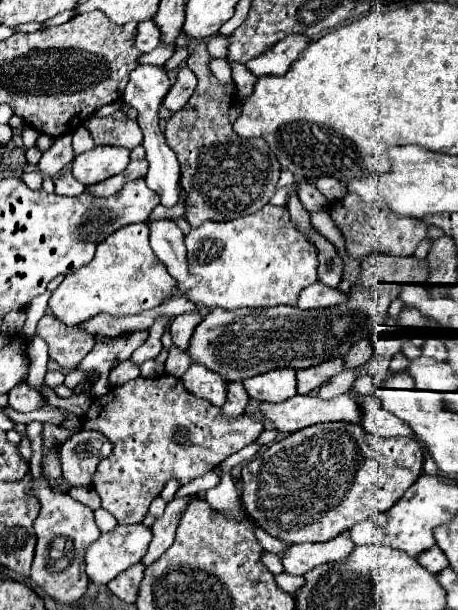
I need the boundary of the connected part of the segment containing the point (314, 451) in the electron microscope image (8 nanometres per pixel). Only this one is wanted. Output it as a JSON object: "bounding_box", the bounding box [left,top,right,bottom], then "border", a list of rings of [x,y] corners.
{"bounding_box":[242,424,424,544],"border":[[[318,424],[272,444],[242,468],[242,504],[248,516],[274,538],[288,544],[328,542],[376,512],[390,510],[420,478],[422,466],[424,452],[412,436],[378,438],[358,424]]]}

